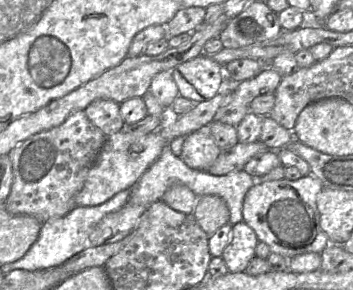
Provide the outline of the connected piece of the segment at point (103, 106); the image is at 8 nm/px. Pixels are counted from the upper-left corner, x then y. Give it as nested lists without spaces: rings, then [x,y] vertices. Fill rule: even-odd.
[[[98,99],[91,102],[84,111],[88,119],[107,137],[122,130],[125,125],[119,108],[120,104],[113,100]]]

